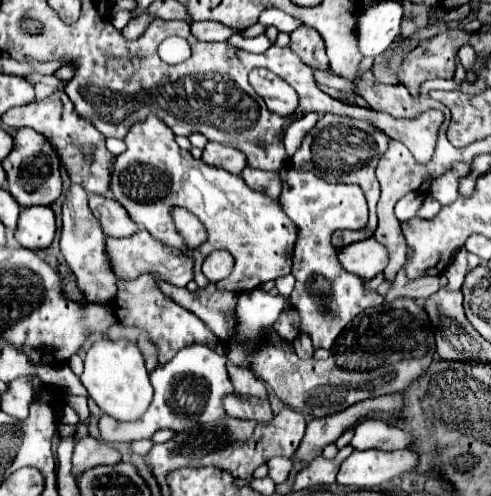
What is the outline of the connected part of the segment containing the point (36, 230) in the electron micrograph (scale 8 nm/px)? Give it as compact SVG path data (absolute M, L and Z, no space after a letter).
M49 206L21 208L15 238L23 248L39 250L47 248L55 236L55 216Z

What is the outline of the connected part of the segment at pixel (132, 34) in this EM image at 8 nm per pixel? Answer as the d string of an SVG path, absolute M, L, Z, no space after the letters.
M144 14L143 16L140 16L137 20L131 21L123 28L123 36L127 40L134 40L138 38L146 30L146 28L153 21L154 18L155 16L153 16L153 14Z

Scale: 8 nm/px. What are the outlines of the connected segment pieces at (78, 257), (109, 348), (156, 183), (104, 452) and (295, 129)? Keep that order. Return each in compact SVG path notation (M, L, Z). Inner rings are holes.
M71 184L65 202L63 202L63 230L61 230L61 254L65 256L67 264L71 266L75 278L77 278L77 286L81 288L83 296L87 302L101 302L101 304L109 304L109 300L115 296L117 286L115 286L115 274L109 262L109 254L105 250L105 234L97 222L97 218L93 216L93 212L89 210L89 202L87 202L87 192L83 190L83 186L79 184Z
M99 340L85 354L85 370L81 382L95 404L115 420L137 420L143 416L153 398L149 372L145 370L141 352L129 340Z
M157 116L137 122L125 136L125 144L127 150L119 154L111 166L113 198L127 210L137 226L149 230L157 240L195 258L195 282L199 288L209 284L201 272L201 264L219 248L229 250L235 258L231 276L215 284L219 290L241 294L291 272L291 260L285 254L295 246L297 228L281 210L279 200L253 190L237 174L207 166L203 160L193 158L187 150L177 146L175 134ZM173 206L185 206L199 218L199 222L203 222L207 240L201 246L187 250L185 240L181 240L181 234L177 234L177 226L173 226L173 218L169 216Z
M85 436L75 444L75 450L73 450L73 476L79 478L85 470L91 470L103 464L117 464L119 460L121 460L121 454L117 450L109 448L101 440Z
M309 112L303 118L291 122L291 126L285 130L283 144L285 144L285 150L287 150L287 156L289 158L297 152L297 146L301 146L301 140L315 126L315 122L317 122L317 114L315 112Z

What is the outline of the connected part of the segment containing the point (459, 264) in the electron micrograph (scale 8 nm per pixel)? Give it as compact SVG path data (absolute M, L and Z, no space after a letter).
M463 248L461 252L455 254L453 262L451 262L449 268L445 270L445 276L447 276L447 284L449 284L449 288L451 288L451 290L459 290L467 272L469 272L469 268L467 268L467 250Z

